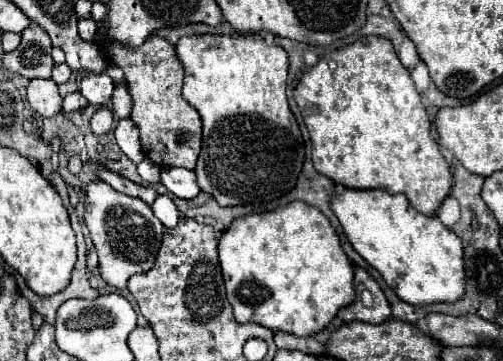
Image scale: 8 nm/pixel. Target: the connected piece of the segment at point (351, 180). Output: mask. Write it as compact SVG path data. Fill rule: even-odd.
M367 36L333 50L301 76L293 96L309 130L313 166L319 174L345 188L381 188L389 194L405 194L415 210L425 216L435 214L435 208L451 190L451 166L429 136L429 116L421 94L415 90L409 70L399 62L391 40Z

